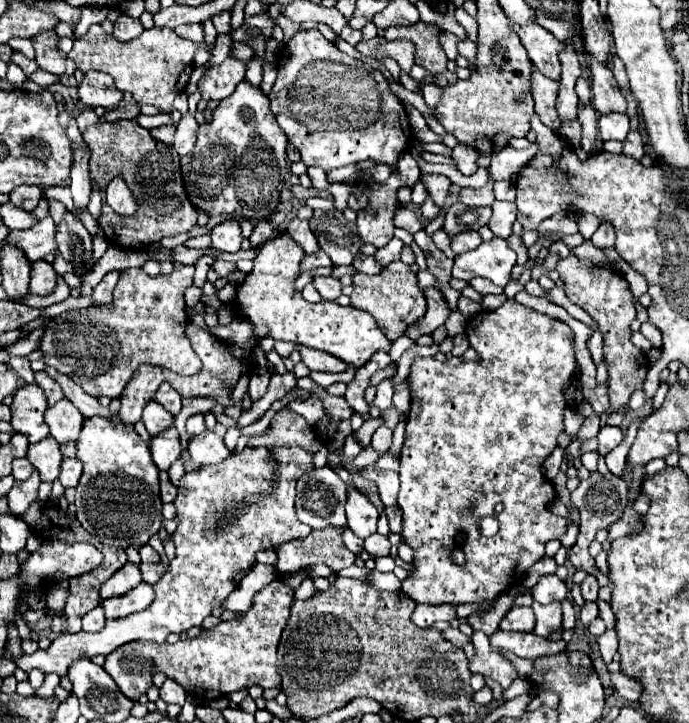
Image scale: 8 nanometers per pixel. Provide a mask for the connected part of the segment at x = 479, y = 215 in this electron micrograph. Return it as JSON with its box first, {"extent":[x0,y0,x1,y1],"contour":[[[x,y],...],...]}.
{"extent":[443,201,491,239],"contour":[[[461,201],[453,203],[447,209],[443,231],[449,235],[449,239],[461,231],[467,229],[481,229],[491,215],[489,207],[465,207]]]}

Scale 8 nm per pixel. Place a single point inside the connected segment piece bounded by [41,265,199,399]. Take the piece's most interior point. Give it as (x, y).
(146, 322)

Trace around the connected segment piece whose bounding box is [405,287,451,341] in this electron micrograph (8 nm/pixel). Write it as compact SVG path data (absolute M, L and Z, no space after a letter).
M427 287L425 289L425 299L427 299L427 313L425 313L425 317L419 319L417 323L413 323L405 331L405 335L411 337L413 341L417 341L425 333L431 335L437 327L441 327L447 321L449 313L451 313L451 307L449 307L445 295L437 287Z

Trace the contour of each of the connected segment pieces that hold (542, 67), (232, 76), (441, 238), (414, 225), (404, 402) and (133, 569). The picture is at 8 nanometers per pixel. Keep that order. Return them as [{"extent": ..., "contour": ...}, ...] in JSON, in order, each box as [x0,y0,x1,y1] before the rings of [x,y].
[{"extent":[511,23,563,79],"contour":[[[511,23],[511,27],[521,37],[521,43],[527,49],[527,55],[533,61],[533,65],[549,79],[559,79],[561,75],[559,51],[563,51],[563,43],[553,39],[553,35],[549,35],[537,23],[527,23],[525,27]]]},{"extent":[199,57,245,101],"contour":[[[227,57],[221,65],[209,69],[201,77],[199,81],[201,99],[221,101],[229,97],[235,91],[235,87],[243,81],[243,77],[245,77],[245,63],[235,57]]]},{"extent":[433,229,453,259],"contour":[[[441,229],[433,233],[433,241],[435,241],[435,245],[437,245],[447,257],[453,259],[453,251],[451,251],[451,247],[449,247],[449,239],[447,239],[447,235],[445,235]]]},{"extent":[395,209,421,233],"contour":[[[399,209],[395,215],[395,227],[403,227],[409,229],[411,233],[417,233],[421,229],[421,223],[409,209]]]},{"extent":[393,383,411,415],"contour":[[[397,383],[395,395],[393,395],[393,407],[405,415],[409,411],[409,401],[411,401],[411,395],[409,395],[409,389],[405,389],[405,383]]]},{"extent":[101,563,141,603],"contour":[[[125,563],[121,567],[121,571],[117,571],[111,579],[107,579],[103,583],[103,587],[101,587],[101,603],[105,599],[111,599],[113,595],[125,595],[125,591],[131,591],[133,587],[137,587],[137,583],[141,583],[139,565]]]}]

